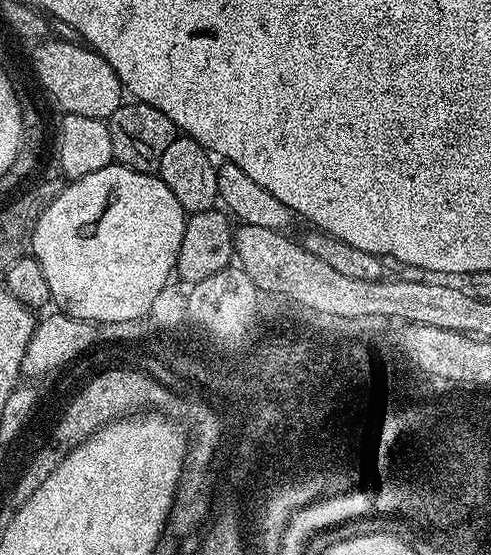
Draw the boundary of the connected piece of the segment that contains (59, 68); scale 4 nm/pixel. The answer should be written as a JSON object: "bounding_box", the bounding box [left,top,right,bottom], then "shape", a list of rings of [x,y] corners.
{"bounding_box":[32,41,122,120],"shape":[[[41,41],[32,54],[35,81],[44,85],[45,92],[61,106],[64,114],[107,120],[122,105],[122,87],[114,68],[110,68],[103,56],[79,41],[52,41]]]}

